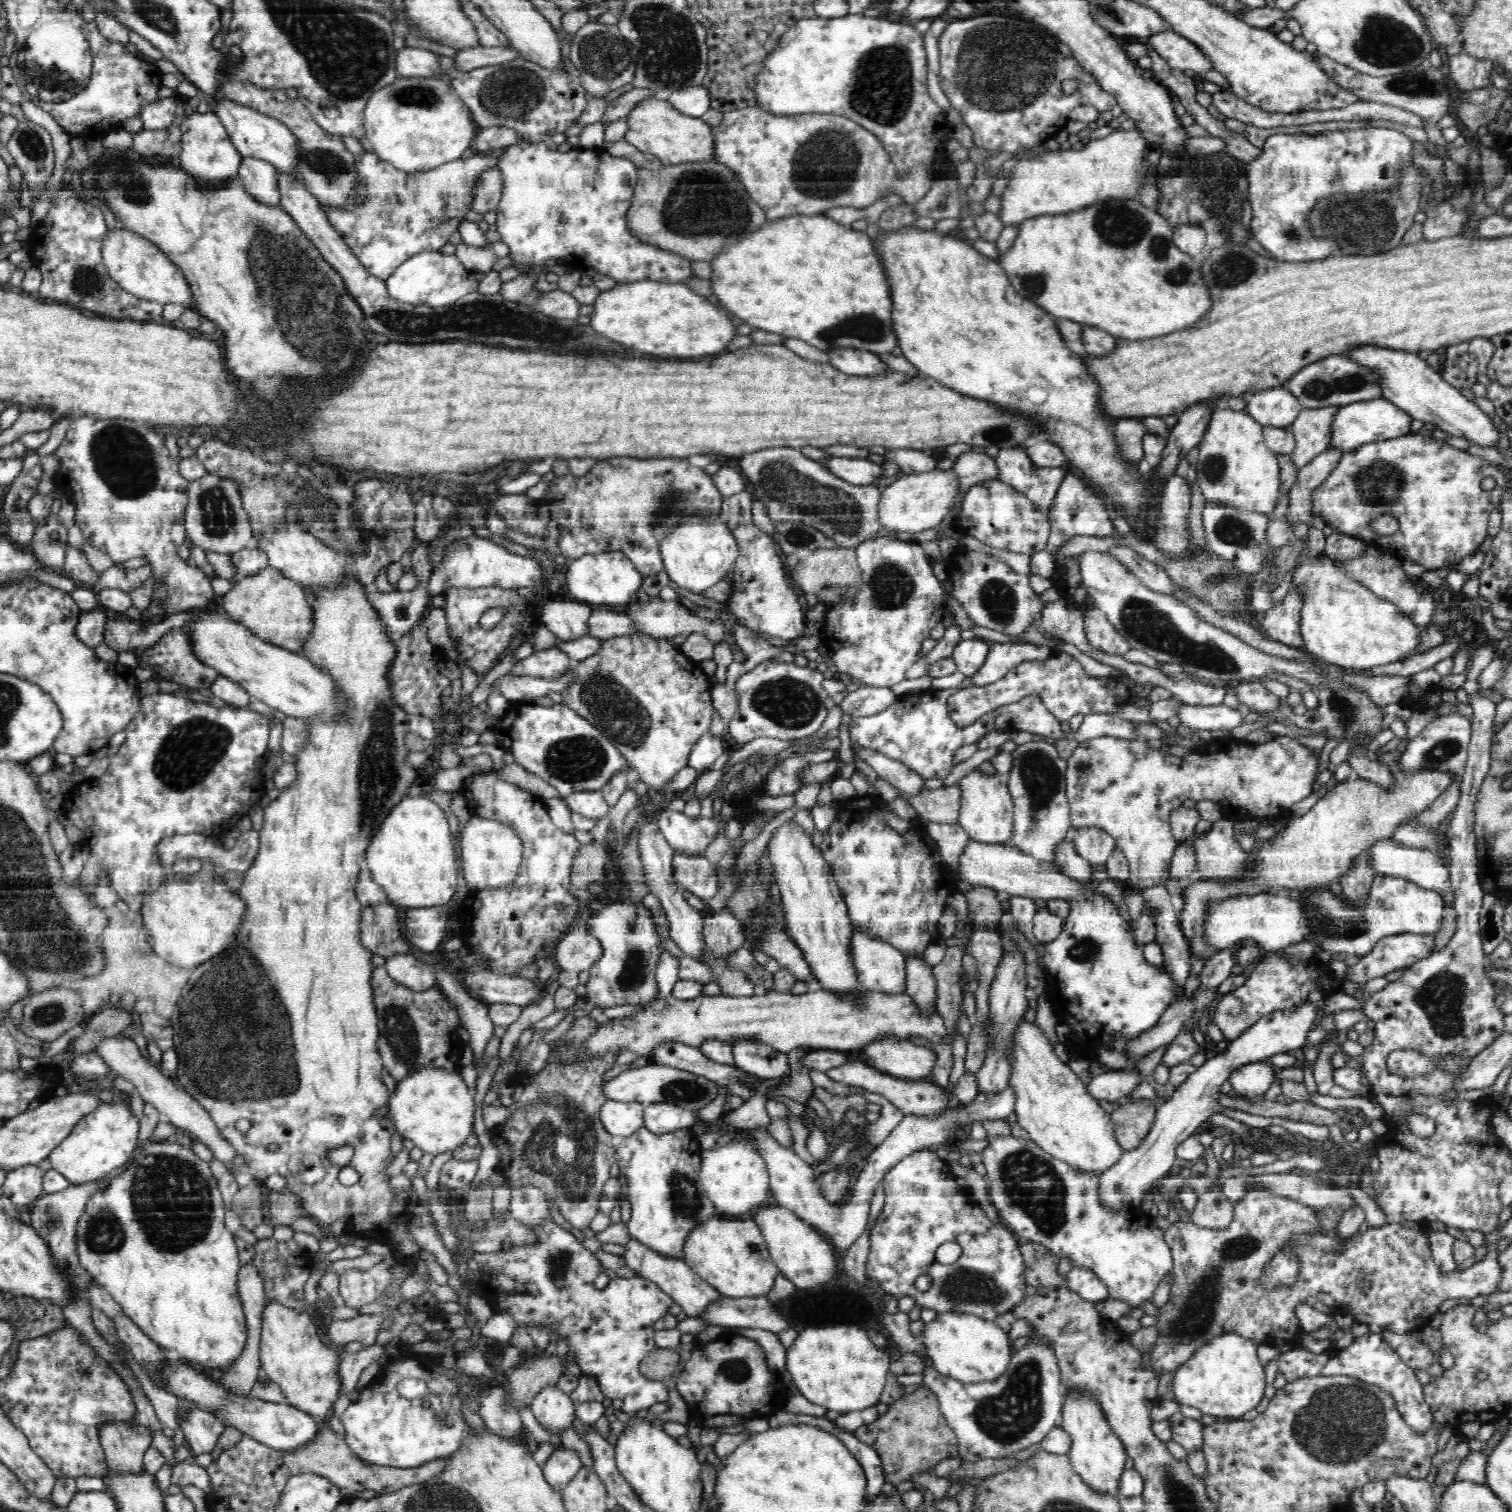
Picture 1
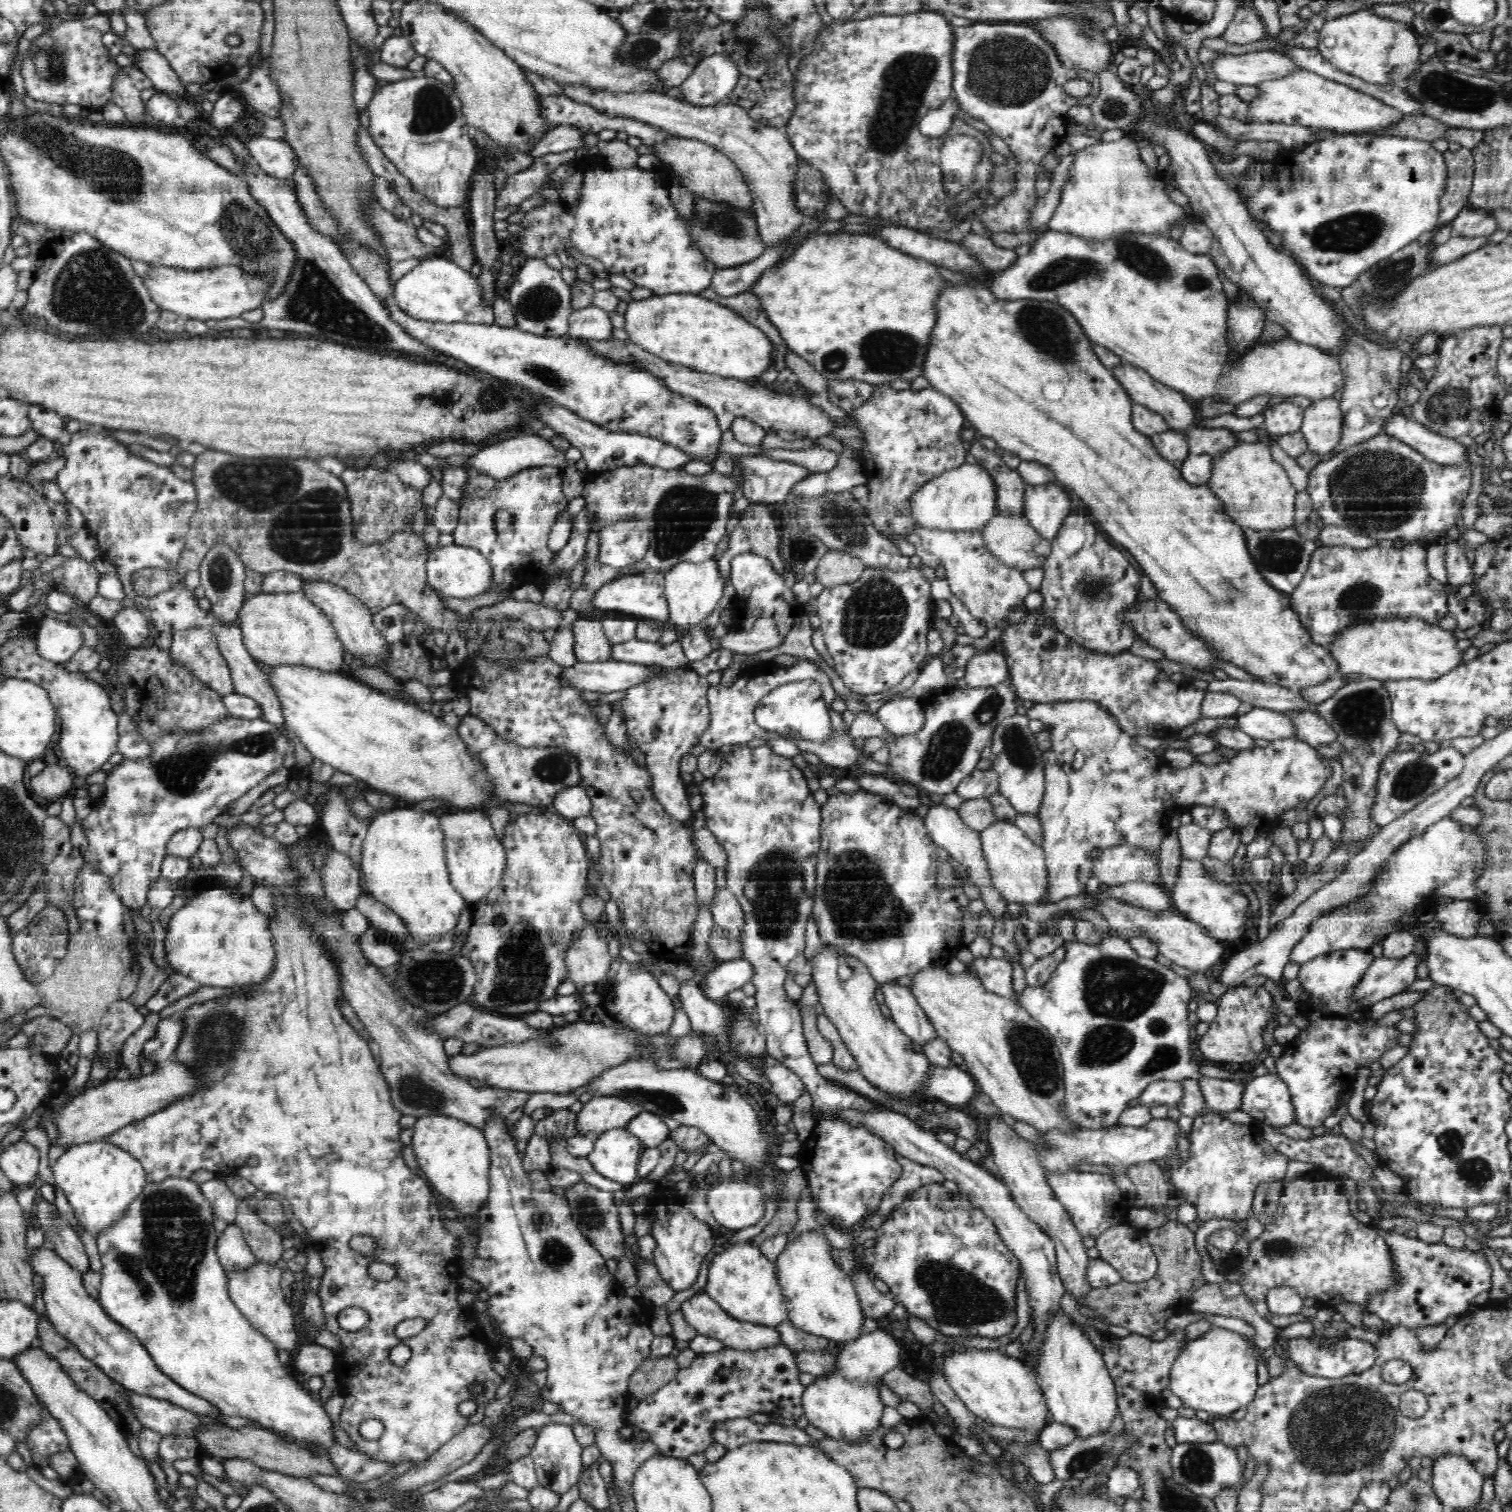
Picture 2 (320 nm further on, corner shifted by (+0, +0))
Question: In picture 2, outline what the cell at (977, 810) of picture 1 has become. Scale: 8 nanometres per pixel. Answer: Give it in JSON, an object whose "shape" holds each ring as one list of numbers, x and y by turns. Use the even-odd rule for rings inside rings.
{"shape":[[991,822,988,828,979,833,983,857,987,861,994,887,1008,903,1042,904,1046,896,1047,867,1041,846,1030,842,1030,838,1014,824]]}

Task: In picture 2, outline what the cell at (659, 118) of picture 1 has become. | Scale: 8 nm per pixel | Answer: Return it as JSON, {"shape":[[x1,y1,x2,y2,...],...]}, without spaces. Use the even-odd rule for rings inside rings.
{"shape":[[671,135,663,141,652,145,654,155,666,164,678,176,680,184,686,187,696,197,704,197,709,200,728,201,736,207,744,207,752,210,752,195,743,177,741,169,734,164,733,160,720,153,716,148,689,137,678,137]]}

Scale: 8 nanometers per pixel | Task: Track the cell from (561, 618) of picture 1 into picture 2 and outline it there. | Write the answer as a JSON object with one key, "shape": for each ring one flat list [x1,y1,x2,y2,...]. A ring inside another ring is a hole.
{"shape":[[578,617,571,627,577,662,606,662,612,659,613,644,605,636,601,621]]}

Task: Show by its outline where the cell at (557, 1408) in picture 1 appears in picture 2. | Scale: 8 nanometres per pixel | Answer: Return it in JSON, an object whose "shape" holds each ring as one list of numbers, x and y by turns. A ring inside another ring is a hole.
{"shape":[[548,1423,537,1429,535,1446,530,1456,534,1460,537,1484,546,1488,554,1489,558,1494,566,1494,572,1486,576,1485,582,1472,583,1447,578,1444,574,1436,573,1427,560,1423]]}

